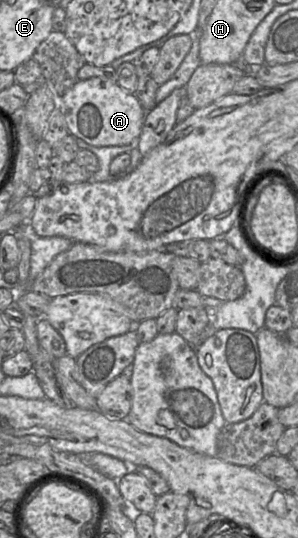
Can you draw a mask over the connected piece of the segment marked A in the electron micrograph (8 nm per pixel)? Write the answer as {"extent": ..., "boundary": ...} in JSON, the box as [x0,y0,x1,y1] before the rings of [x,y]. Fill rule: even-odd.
{"extent":[60,77,147,147],"boundary":[[[98,77],[78,80],[60,99],[60,111],[69,133],[94,147],[137,142],[147,113],[135,94],[128,94],[117,83]]]}

